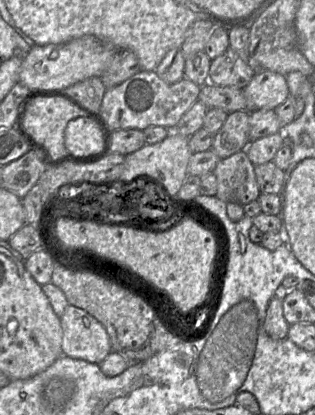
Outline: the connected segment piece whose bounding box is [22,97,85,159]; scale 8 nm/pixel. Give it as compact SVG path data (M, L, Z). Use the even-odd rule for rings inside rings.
M38 97L31 101L22 127L41 144L48 158L57 159L68 153L64 144L64 131L68 122L78 117L85 117L85 112L64 98Z

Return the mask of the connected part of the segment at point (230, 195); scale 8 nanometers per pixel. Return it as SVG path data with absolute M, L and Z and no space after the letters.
M246 150L220 159L212 173L217 178L216 197L223 202L245 205L258 199L260 190L254 165Z

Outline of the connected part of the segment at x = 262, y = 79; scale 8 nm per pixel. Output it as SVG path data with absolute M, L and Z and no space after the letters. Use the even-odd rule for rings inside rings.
M270 70L256 71L251 81L242 90L248 112L274 110L289 96L285 76Z

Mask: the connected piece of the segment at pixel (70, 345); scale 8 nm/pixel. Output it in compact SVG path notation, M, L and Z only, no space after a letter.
M69 305L60 318L62 353L99 365L111 352L105 327L83 309Z

